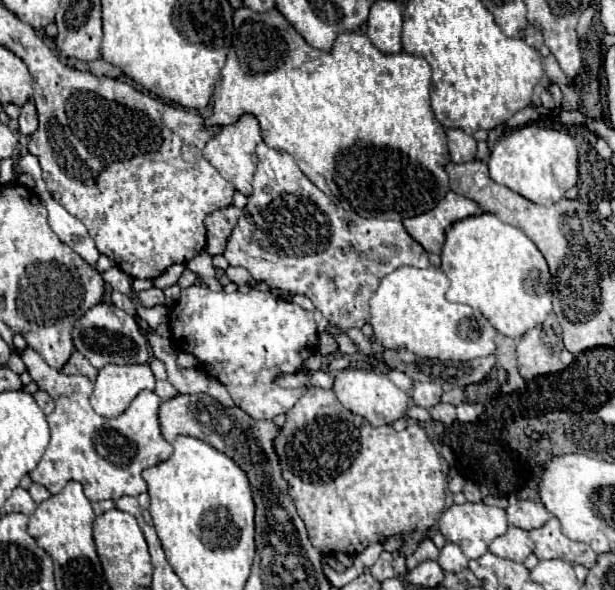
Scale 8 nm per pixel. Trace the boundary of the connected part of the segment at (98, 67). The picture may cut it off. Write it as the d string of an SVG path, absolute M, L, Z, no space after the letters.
M69 58L67 64L73 66L73 68L77 68L77 70L91 72L91 74L95 74L95 76L107 76L107 78L119 78L119 76L121 76L121 70L115 68L115 66L111 66L111 64L105 62L103 58L93 60L93 62L81 62L81 60L77 60L77 58Z

